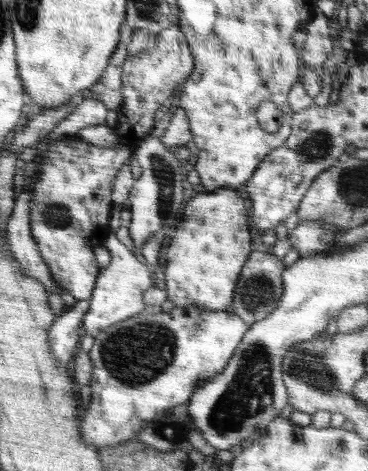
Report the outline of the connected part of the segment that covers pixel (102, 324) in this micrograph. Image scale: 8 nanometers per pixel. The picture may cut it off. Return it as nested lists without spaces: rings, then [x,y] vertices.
[[[114,233],[108,235],[104,245],[110,251],[111,261],[98,272],[93,293],[88,299],[89,307],[82,318],[84,334],[92,337],[114,323],[123,322],[133,315],[144,312],[146,305],[144,305],[143,295],[154,285],[150,277],[152,270],[138,261],[133,252]]]

